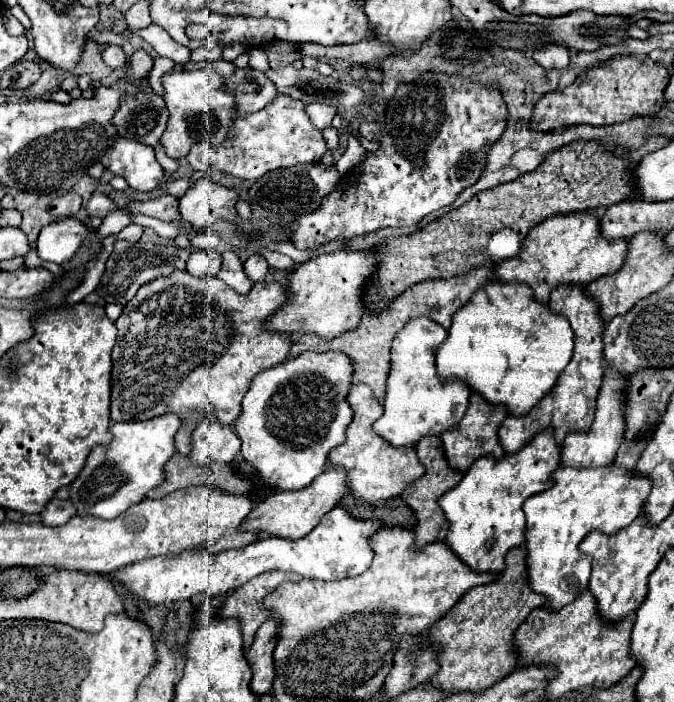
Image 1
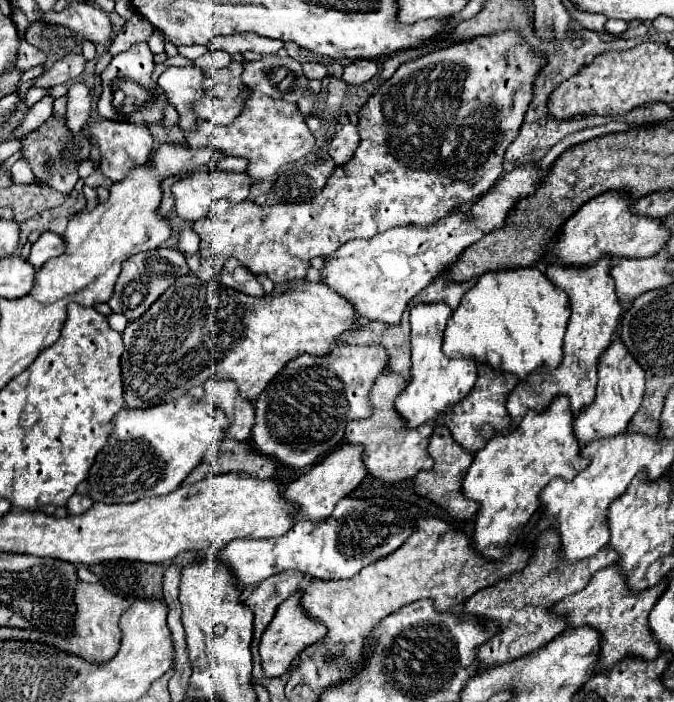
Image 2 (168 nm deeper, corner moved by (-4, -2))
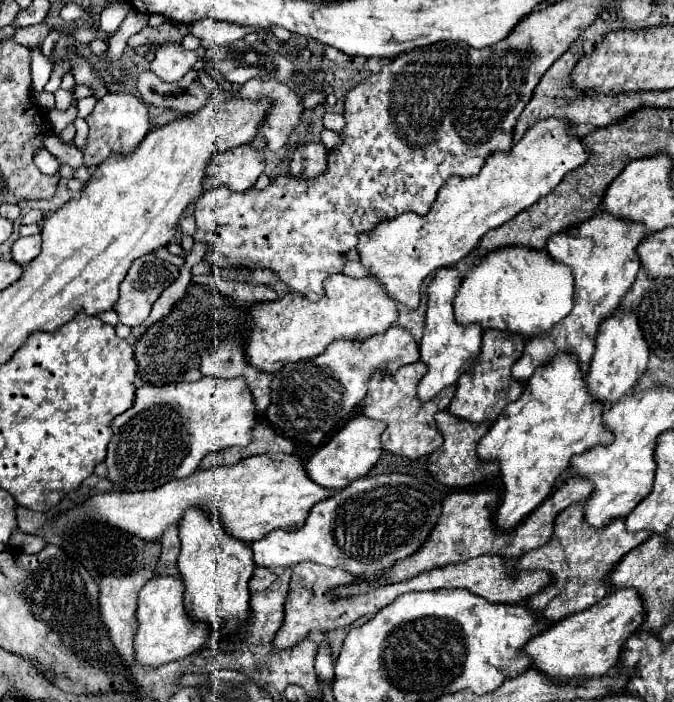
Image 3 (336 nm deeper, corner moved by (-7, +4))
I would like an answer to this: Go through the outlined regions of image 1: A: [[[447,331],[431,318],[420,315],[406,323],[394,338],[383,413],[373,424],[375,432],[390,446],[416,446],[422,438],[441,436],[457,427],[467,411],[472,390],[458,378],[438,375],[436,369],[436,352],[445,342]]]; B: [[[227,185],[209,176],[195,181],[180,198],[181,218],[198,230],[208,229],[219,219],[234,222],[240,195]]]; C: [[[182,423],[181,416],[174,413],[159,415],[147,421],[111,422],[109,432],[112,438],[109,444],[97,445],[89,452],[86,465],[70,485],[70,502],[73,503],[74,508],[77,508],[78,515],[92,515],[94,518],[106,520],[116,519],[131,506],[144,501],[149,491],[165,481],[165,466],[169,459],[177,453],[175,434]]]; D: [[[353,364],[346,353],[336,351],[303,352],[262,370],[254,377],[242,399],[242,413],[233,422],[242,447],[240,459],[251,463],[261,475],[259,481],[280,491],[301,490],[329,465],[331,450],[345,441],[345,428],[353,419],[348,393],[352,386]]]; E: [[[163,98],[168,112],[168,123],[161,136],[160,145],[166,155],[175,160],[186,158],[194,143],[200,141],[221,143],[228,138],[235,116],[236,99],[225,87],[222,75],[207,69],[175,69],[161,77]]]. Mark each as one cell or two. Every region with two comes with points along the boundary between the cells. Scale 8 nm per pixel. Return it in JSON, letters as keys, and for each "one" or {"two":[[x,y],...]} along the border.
{"A":"one","B":"one","C":"one","D":"one","E":"one"}

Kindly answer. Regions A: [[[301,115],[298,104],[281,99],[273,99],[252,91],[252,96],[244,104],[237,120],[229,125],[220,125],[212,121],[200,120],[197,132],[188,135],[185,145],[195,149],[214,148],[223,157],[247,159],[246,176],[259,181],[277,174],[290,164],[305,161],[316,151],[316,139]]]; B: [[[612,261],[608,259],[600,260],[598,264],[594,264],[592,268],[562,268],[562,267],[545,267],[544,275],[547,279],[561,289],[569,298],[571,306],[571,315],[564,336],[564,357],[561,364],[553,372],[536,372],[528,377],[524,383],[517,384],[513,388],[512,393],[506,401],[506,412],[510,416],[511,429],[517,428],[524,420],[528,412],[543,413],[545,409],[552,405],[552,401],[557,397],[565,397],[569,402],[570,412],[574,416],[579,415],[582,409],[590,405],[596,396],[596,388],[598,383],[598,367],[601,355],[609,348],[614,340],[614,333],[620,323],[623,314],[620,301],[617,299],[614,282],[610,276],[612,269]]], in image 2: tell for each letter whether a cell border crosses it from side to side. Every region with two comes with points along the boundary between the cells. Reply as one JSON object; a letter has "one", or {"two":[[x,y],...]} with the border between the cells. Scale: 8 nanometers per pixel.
{"A":"one","B":"one"}

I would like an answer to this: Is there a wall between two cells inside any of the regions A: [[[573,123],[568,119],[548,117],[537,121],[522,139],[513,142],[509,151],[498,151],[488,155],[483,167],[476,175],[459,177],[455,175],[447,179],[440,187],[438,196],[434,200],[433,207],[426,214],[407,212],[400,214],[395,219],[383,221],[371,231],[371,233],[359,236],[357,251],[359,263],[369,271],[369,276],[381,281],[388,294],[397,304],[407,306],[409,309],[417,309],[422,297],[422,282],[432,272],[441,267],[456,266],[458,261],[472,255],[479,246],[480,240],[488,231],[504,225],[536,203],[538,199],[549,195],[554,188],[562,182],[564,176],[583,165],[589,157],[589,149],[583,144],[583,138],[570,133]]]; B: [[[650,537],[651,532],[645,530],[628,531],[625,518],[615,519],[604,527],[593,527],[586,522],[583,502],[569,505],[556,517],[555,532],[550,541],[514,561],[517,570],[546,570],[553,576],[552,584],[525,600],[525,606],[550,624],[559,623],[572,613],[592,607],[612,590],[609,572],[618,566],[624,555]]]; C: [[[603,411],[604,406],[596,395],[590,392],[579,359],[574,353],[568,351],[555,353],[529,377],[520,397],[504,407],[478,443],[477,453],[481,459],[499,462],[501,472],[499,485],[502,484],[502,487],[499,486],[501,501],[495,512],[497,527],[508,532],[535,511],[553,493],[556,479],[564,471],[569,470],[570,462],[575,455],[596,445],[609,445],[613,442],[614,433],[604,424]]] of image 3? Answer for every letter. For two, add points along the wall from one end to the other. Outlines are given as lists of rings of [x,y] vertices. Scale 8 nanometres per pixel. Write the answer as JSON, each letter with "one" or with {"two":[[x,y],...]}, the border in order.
{"A":"one","B":"one","C":"one"}

